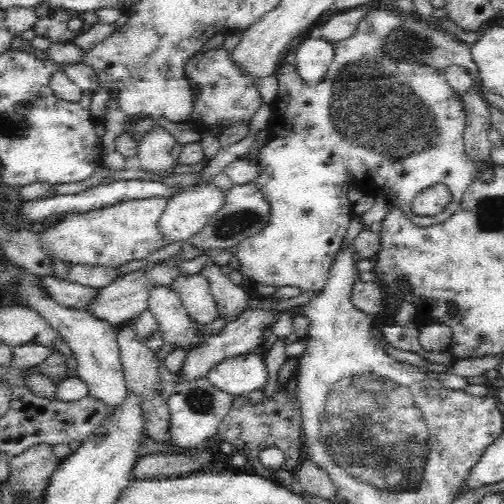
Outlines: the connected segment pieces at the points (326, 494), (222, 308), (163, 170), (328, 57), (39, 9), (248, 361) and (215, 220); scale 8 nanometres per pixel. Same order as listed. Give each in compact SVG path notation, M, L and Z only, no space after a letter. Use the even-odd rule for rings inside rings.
M302 461L298 468L294 470L294 473L298 477L303 490L311 495L330 500L337 494L331 478L312 461Z
M212 262L207 263L200 273L208 278L210 290L216 300L218 318L228 324L240 318L249 306L249 296L244 289L232 283L228 275L222 273L220 266Z
M163 127L152 128L138 142L139 168L156 176L170 175L172 166L177 163L170 153L176 143L174 137Z
M320 37L308 38L298 46L295 67L304 77L304 84L314 86L325 79L334 58L333 45L328 39Z
M42 2L33 9L37 14L36 22L33 24L36 36L48 38L51 44L71 42L86 32L94 21L94 17L90 14L60 9L60 6L50 5L50 3ZM72 18L79 18L84 22L81 30L70 31L68 29L68 21Z
M256 351L241 356L226 358L206 376L207 380L228 394L244 395L262 390L268 382L268 372L264 358Z
M254 183L234 185L226 192L224 206L187 242L199 249L230 250L235 244L260 232L267 225L268 218L270 218L270 203L266 201L264 191L256 188Z

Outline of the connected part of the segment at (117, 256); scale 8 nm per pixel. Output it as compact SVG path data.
M163 196L128 200L84 213L65 216L60 224L40 237L42 251L52 260L90 266L116 267L132 260L144 260L168 244L158 229L158 220L167 205Z

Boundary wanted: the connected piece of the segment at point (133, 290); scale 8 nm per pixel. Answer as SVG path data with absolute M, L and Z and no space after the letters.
M178 254L161 263L154 263L152 266L140 268L116 278L112 284L108 284L102 289L98 288L96 301L90 304L86 310L96 315L97 318L116 325L122 325L136 319L145 309L150 308L149 297L151 296L150 288L152 286L170 286L181 275L180 268L178 268L179 260L183 259Z

